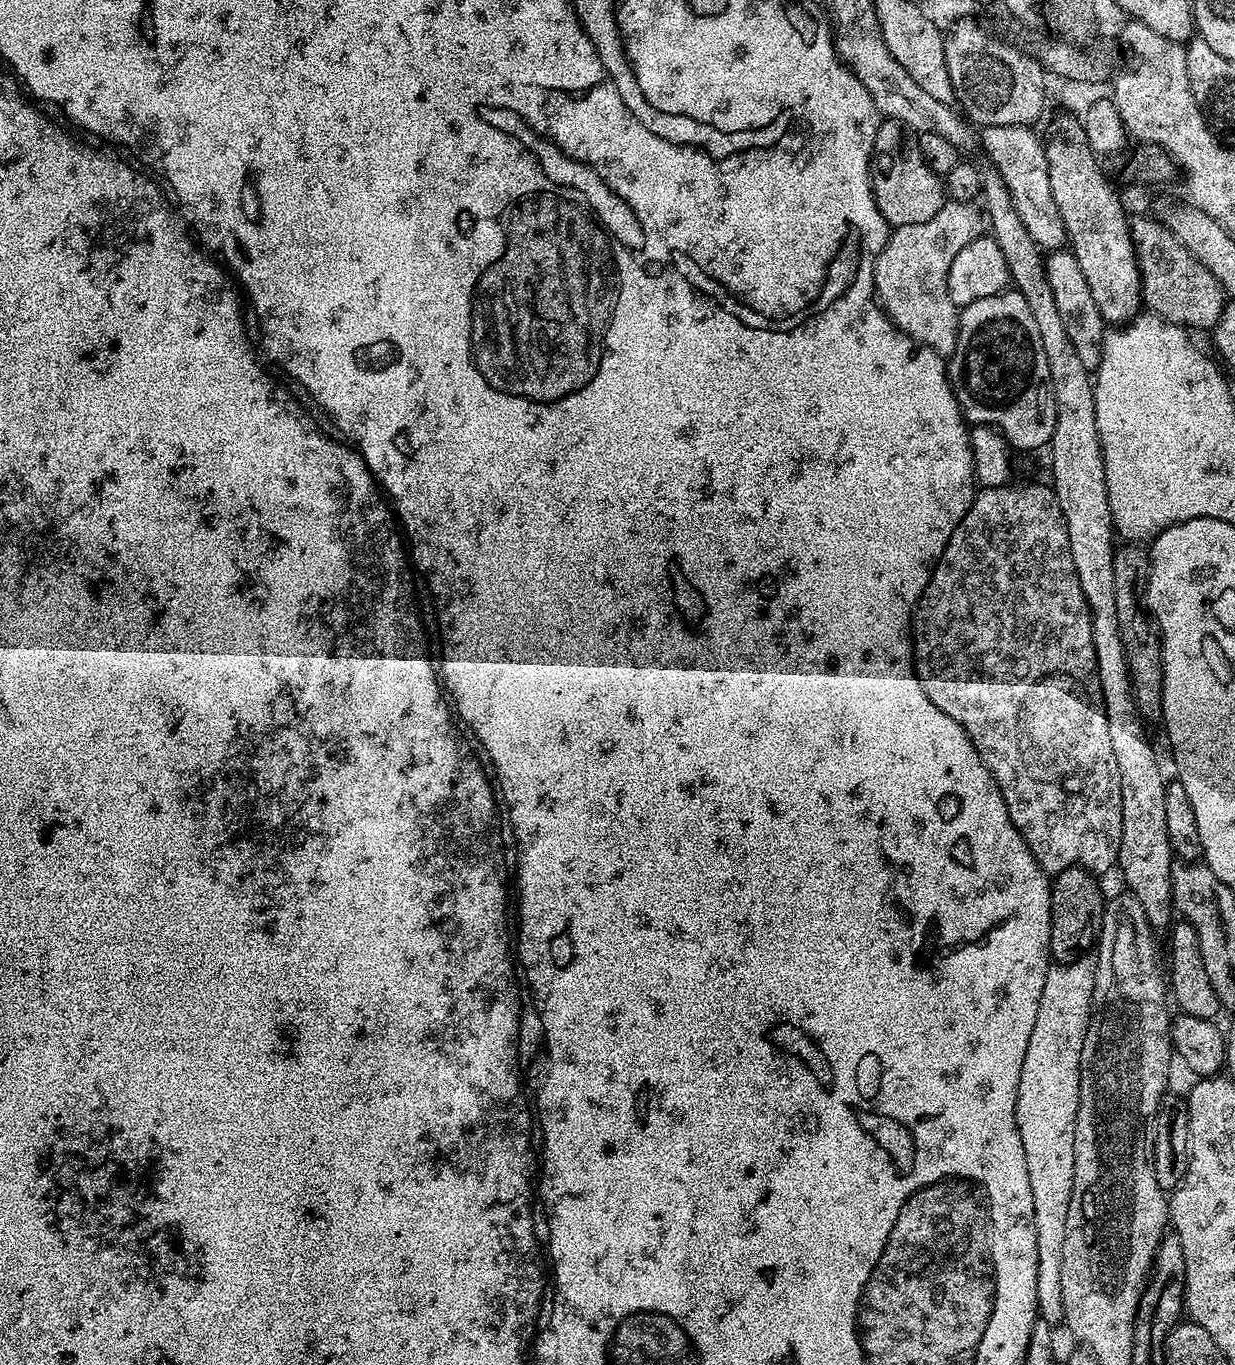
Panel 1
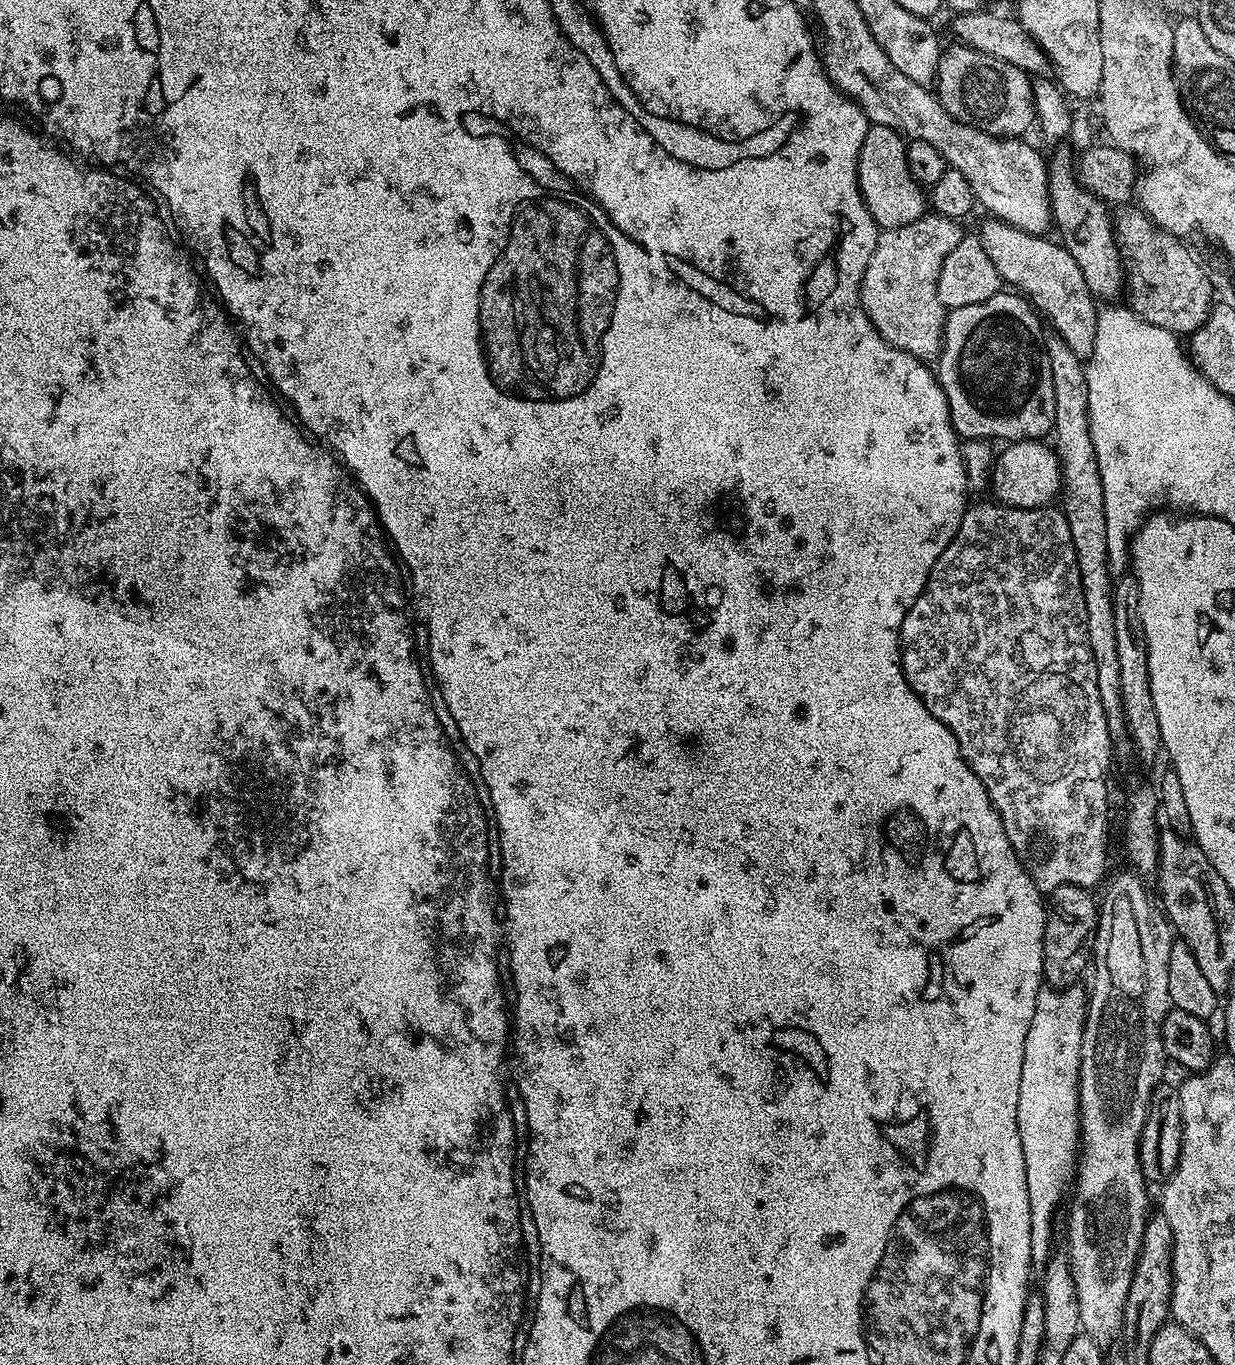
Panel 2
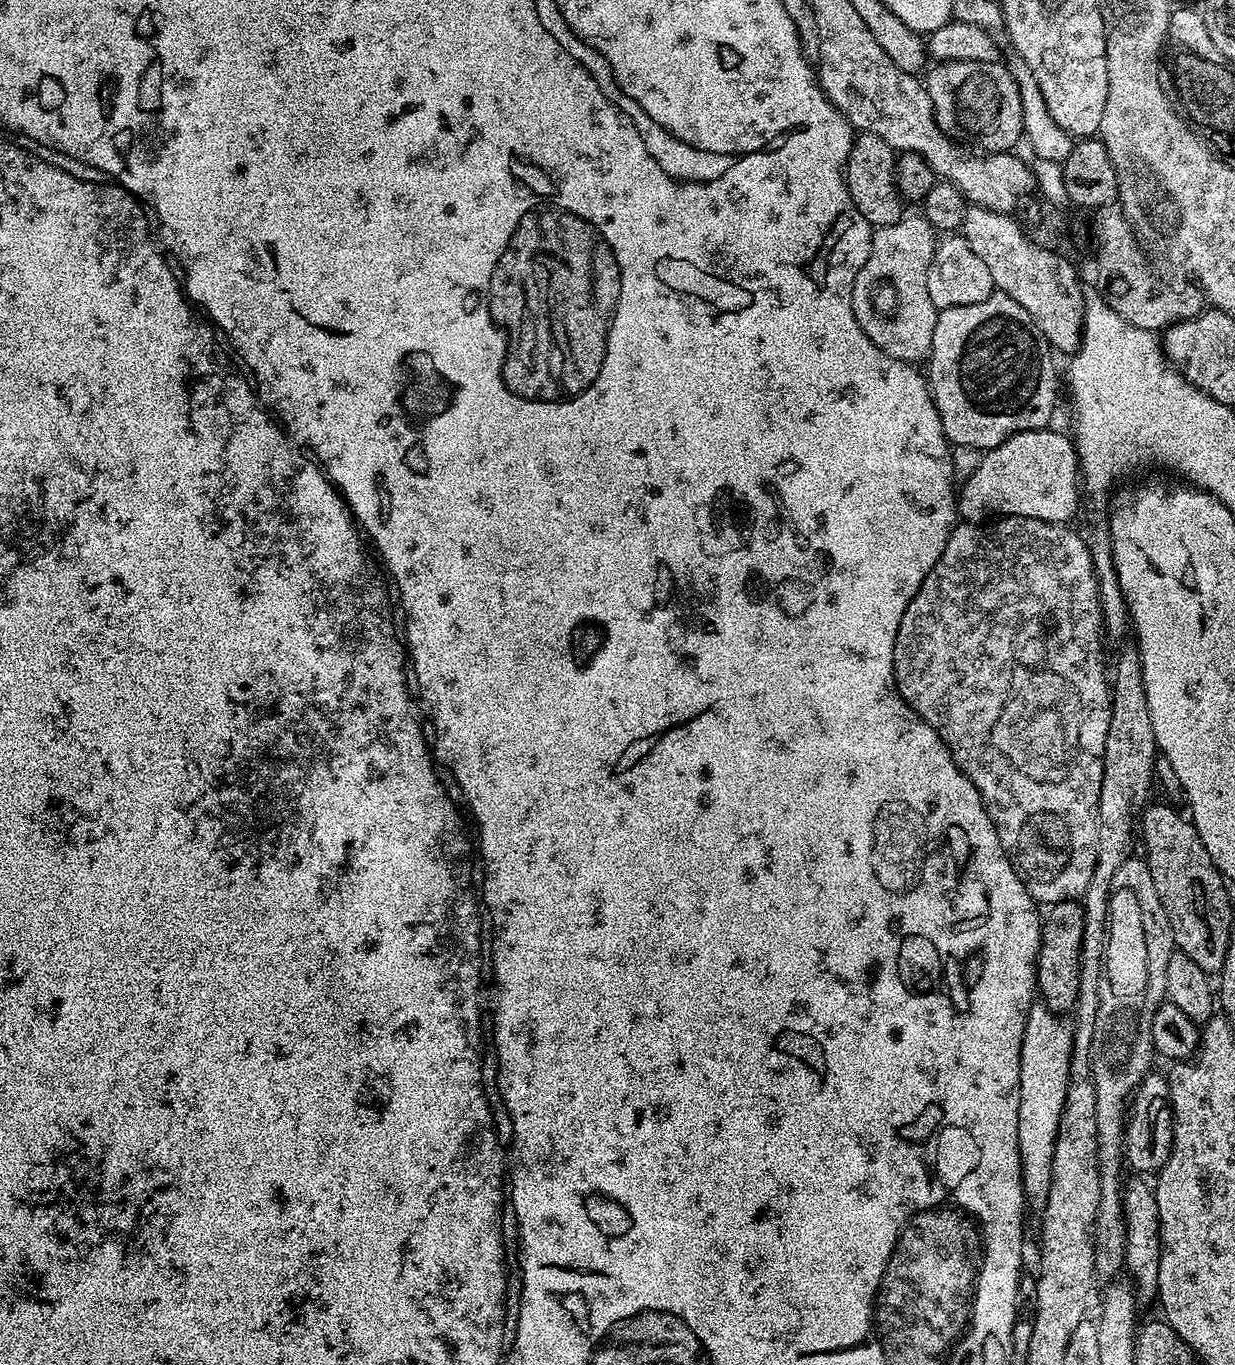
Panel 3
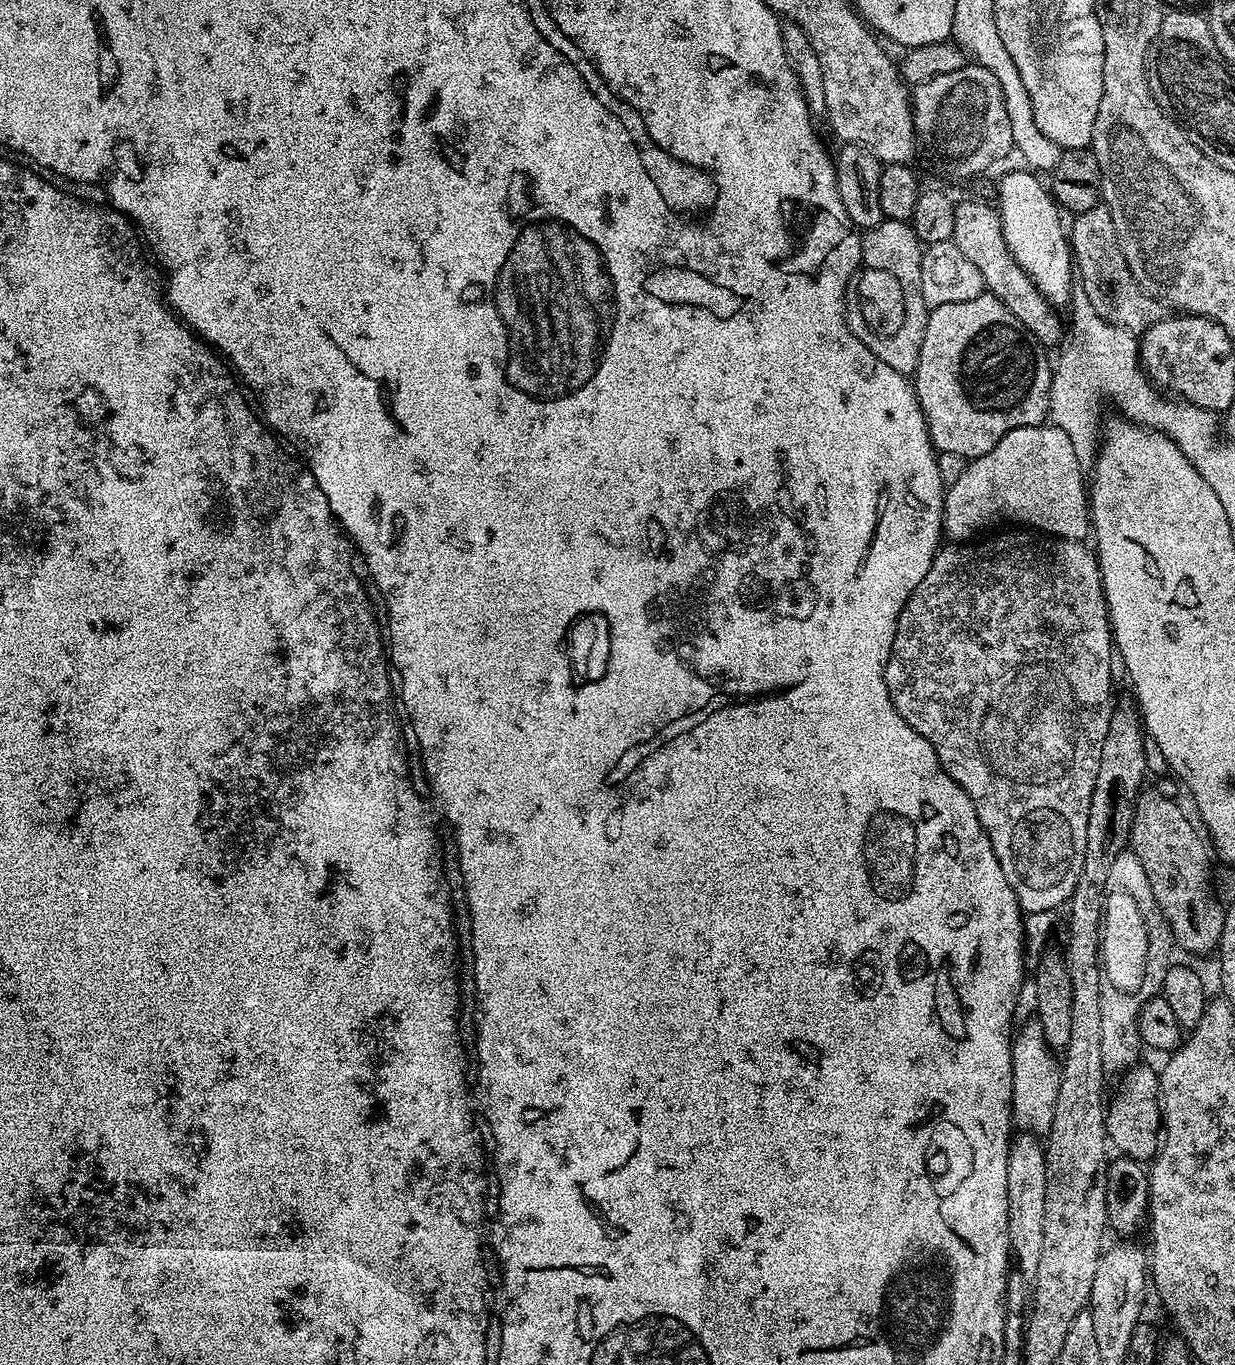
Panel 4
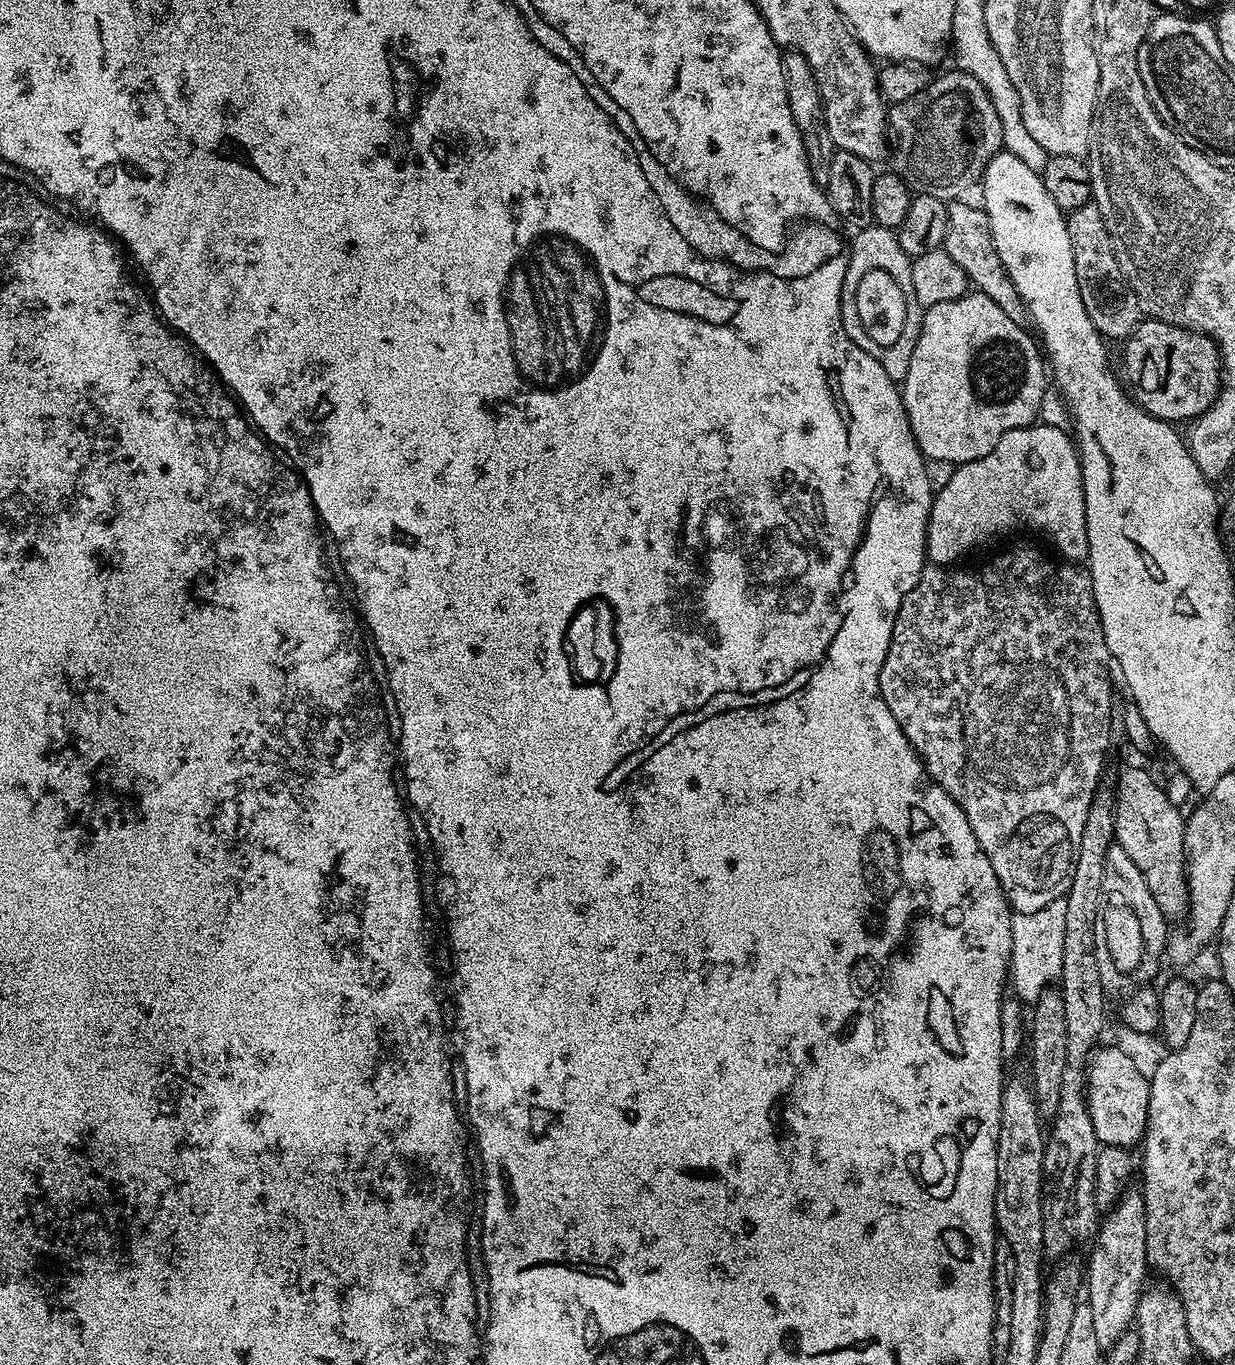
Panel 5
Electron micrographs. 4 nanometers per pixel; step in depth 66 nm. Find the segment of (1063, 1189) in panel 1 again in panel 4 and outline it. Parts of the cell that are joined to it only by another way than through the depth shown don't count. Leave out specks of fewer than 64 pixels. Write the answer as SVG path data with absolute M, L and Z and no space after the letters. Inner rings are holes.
M1028 1018L1021 1028L1019 1025L1012 1037L1012 1115L1021 1129L1047 1133L1054 1118L1054 1102L1058 1102L1060 1065L1057 1053L1048 1047L1040 1023Z

